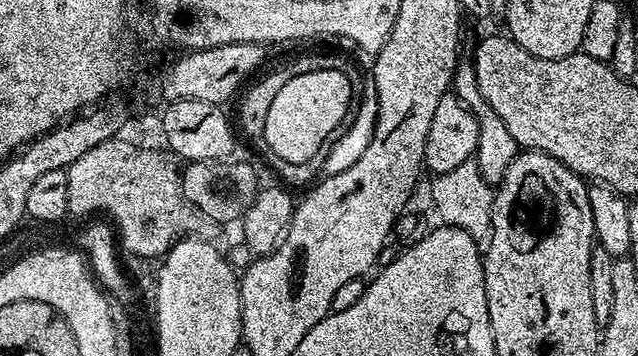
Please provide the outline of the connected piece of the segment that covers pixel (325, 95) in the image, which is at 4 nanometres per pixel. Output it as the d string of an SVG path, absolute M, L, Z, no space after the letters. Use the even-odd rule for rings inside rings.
M339 67L296 73L278 91L270 115L266 115L266 131L262 138L272 148L276 157L281 157L288 165L300 165L308 161L320 148L325 148L324 140L339 127L345 124L344 116L349 116L348 104L353 104L352 85ZM344 121L344 122L343 122ZM324 145L324 146L323 146Z

